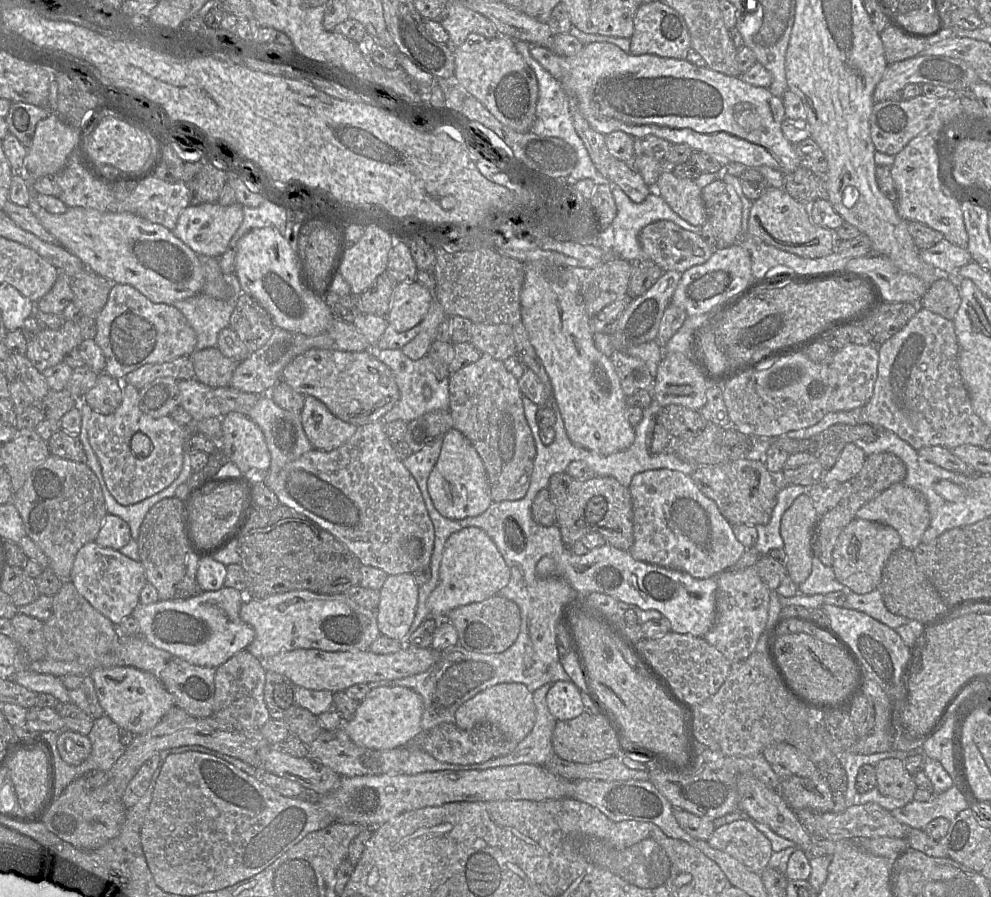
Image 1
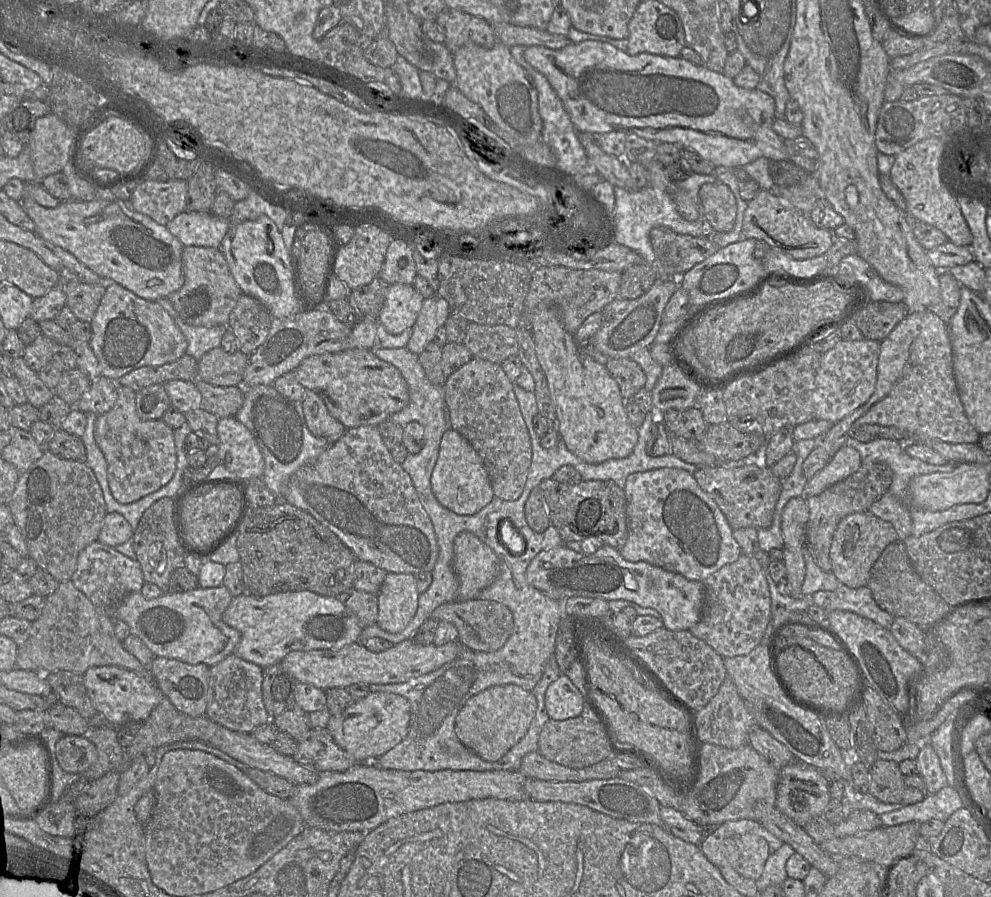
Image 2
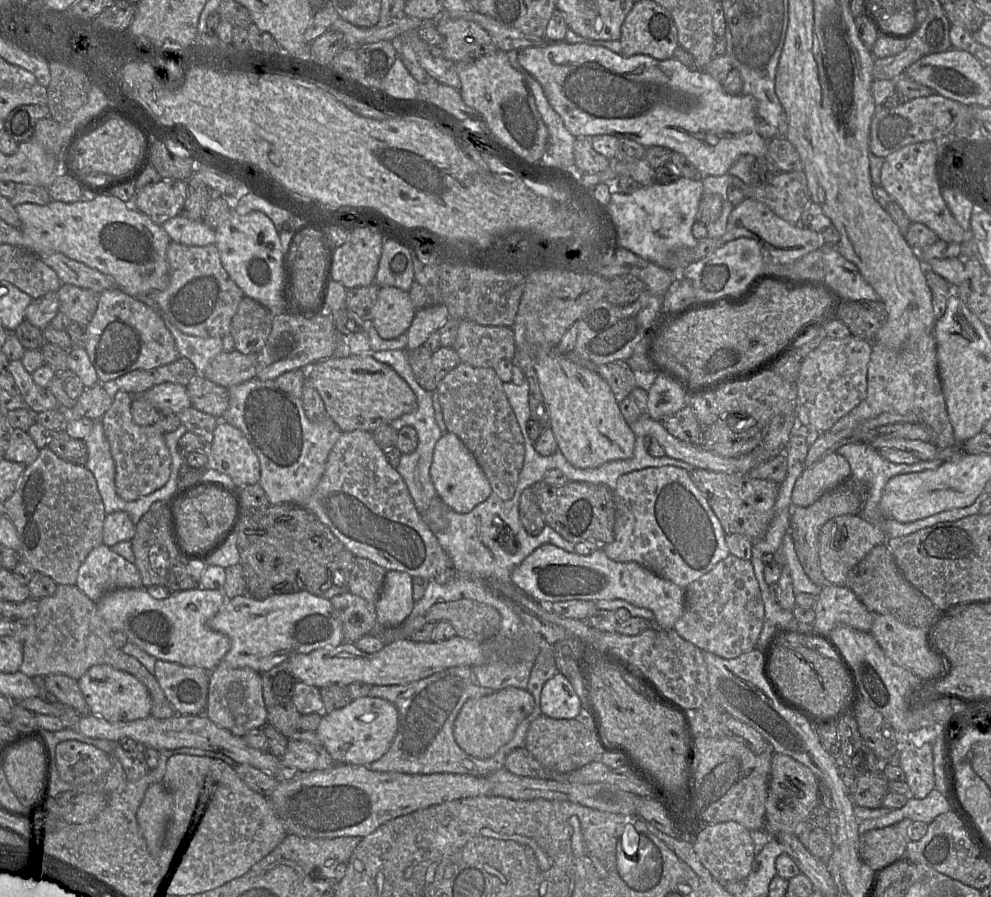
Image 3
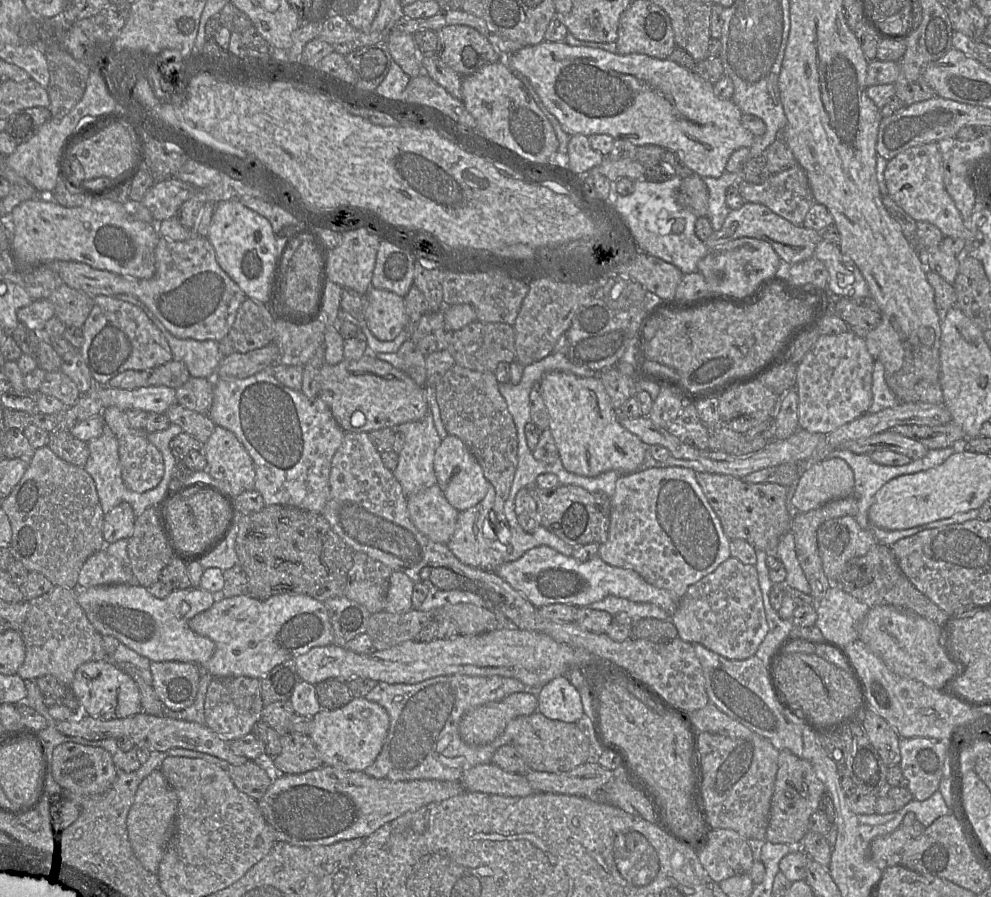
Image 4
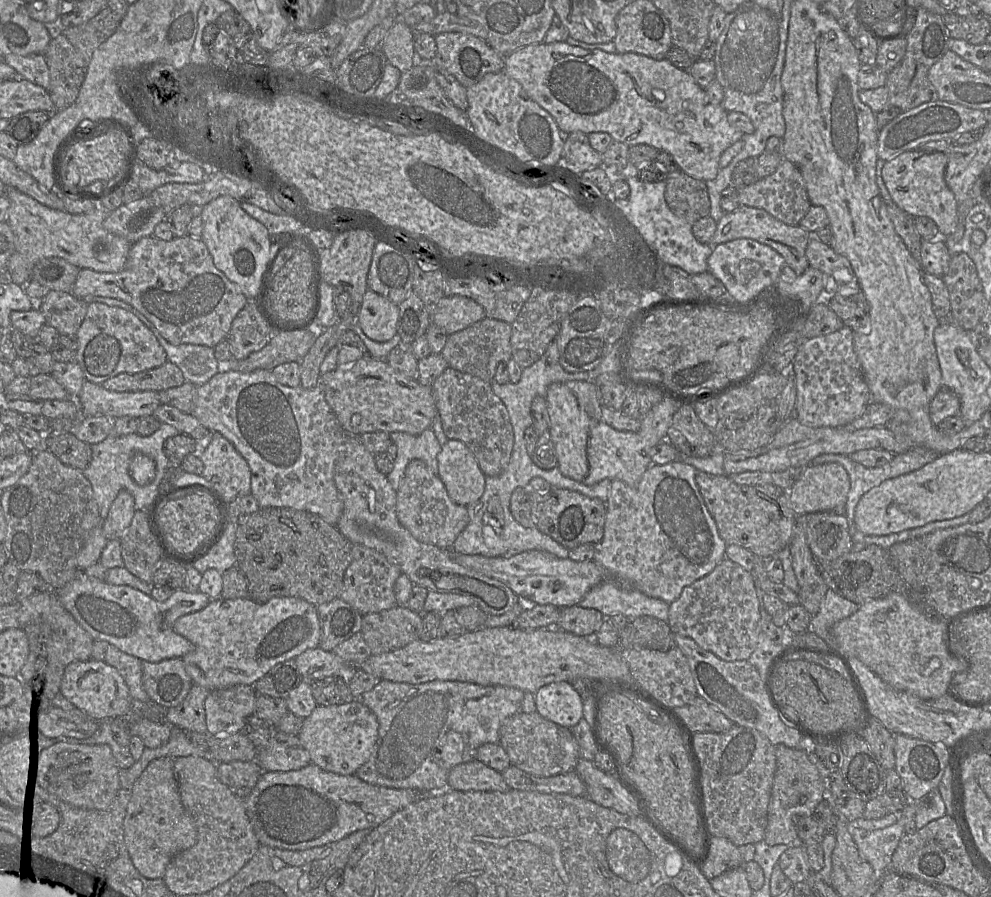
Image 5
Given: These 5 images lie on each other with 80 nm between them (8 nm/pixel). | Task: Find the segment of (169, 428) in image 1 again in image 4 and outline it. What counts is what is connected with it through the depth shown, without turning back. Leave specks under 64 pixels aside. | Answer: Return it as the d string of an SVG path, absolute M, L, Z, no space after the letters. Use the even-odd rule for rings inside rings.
M116 406L104 408L101 416L117 438L121 475L125 486L137 493L144 493L155 488L164 476L165 466L161 452L147 439L148 433L132 428L126 411Z

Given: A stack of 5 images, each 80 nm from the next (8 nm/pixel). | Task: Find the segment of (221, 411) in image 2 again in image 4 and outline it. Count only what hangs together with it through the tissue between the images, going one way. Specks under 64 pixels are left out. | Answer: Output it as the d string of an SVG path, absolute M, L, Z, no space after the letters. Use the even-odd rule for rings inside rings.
M190 377L175 392L178 404L192 411L208 414L213 403L213 379Z

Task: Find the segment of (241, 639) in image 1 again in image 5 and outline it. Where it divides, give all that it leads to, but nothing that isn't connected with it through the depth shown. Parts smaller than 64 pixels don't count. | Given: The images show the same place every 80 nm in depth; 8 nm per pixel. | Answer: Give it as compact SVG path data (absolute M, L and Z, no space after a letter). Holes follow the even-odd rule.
M79 573L64 587L55 591L63 607L94 640L102 640L141 661L158 663L165 659L182 658L193 645L177 634L173 625L184 615L205 608L210 598L200 592L176 589L164 602L159 602L127 585L111 585L104 580Z

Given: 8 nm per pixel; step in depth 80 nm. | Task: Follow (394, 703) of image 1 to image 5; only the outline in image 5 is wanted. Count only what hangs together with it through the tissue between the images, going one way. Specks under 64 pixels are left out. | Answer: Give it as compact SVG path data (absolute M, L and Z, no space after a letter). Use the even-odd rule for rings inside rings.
M351 700L341 705L319 706L303 721L298 733L303 748L309 753L311 763L321 769L339 775L354 775L367 762L378 738L379 724L375 714L360 700Z

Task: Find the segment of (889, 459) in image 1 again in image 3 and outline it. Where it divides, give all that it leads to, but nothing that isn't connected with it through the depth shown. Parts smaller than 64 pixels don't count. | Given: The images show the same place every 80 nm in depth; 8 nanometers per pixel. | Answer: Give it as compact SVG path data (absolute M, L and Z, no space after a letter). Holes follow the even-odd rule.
M850 476L838 486L822 495L816 502L807 507L790 506L790 529L796 553L806 575L819 587L832 585L824 577L819 558L819 535L822 526L830 519L842 515L859 515L864 509L869 495L866 482Z

